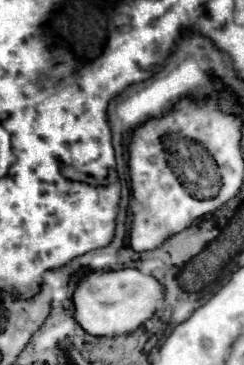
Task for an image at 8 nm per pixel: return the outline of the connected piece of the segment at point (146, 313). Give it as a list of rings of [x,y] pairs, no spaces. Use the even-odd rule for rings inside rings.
[[[120,269],[120,271],[96,271],[86,275],[74,291],[76,321],[82,329],[94,337],[116,337],[130,335],[142,327],[158,309],[164,299],[162,285],[152,277],[144,275],[138,269]]]

